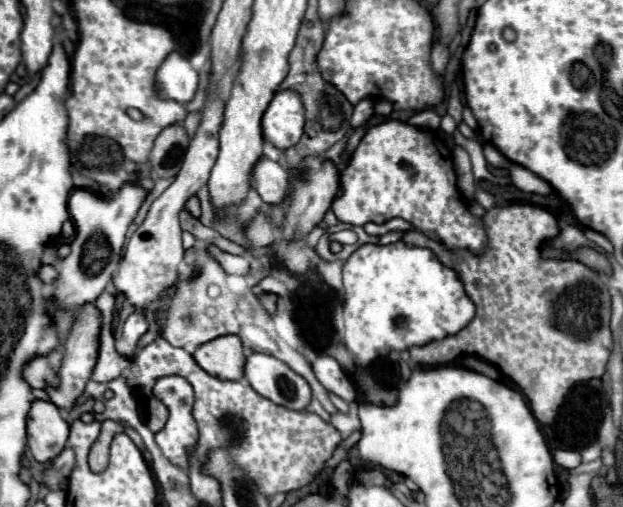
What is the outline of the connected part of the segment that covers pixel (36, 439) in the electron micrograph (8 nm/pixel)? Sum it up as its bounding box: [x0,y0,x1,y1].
[26,399,70,463]

